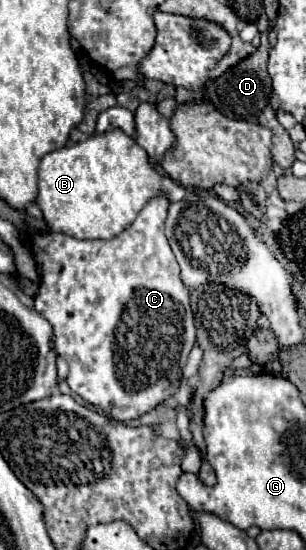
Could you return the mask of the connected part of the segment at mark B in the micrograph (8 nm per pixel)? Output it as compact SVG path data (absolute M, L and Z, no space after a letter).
M122 129L92 135L82 143L66 145L58 151L44 155L38 169L38 205L44 213L48 227L56 233L66 233L76 239L112 239L132 225L136 215L152 197L168 197L180 201L186 187L178 185L170 177L162 177L148 159L148 153L136 143L134 137L122 133Z

